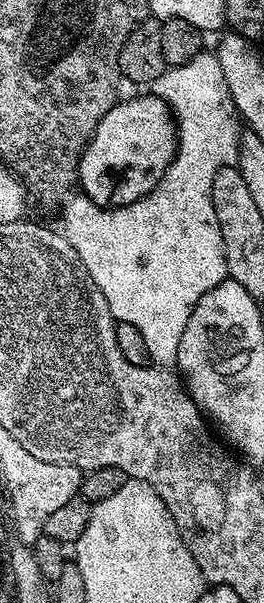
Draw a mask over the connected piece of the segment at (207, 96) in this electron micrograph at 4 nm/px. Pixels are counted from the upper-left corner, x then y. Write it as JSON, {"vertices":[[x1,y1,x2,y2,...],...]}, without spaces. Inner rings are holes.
{"vertices":[[203,50,199,52,196,58,192,58,192,62,184,62,175,68,167,67,166,71,160,74,160,78,154,81,152,92,153,95,161,98,170,107,170,111,174,114,174,123,178,129,178,149,174,152,174,160,167,166,162,180,144,198,119,208,96,210,92,201,85,194,79,195,79,200,67,199,60,208,60,213,62,212,60,231,72,246,72,250,76,250,76,254,80,254,80,262,84,262,84,270,88,270,88,274,92,278,92,282,96,282,100,294,104,294,104,302,108,302,108,310,114,316,115,321,128,322,132,326,136,326,136,330,140,330,140,334,144,337,144,342,148,346,151,361,158,366,170,366,175,363,180,350,180,338,184,335,184,326,188,326,188,318,192,318,192,310,196,306,196,302,200,302,200,298,204,298,204,294,208,294,208,290,212,290,212,286,220,286,220,282,227,279,224,238,220,238,220,222,216,222,216,214,212,210,210,195,212,194,212,178,216,178,218,169,237,165,240,120,230,103,230,91,226,88,220,70,220,62,213,51]]}

